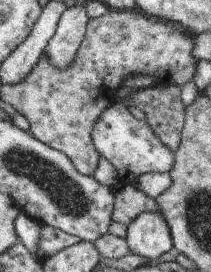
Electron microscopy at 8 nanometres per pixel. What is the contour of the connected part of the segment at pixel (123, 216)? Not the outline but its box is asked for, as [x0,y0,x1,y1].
[112,184,157,226]

